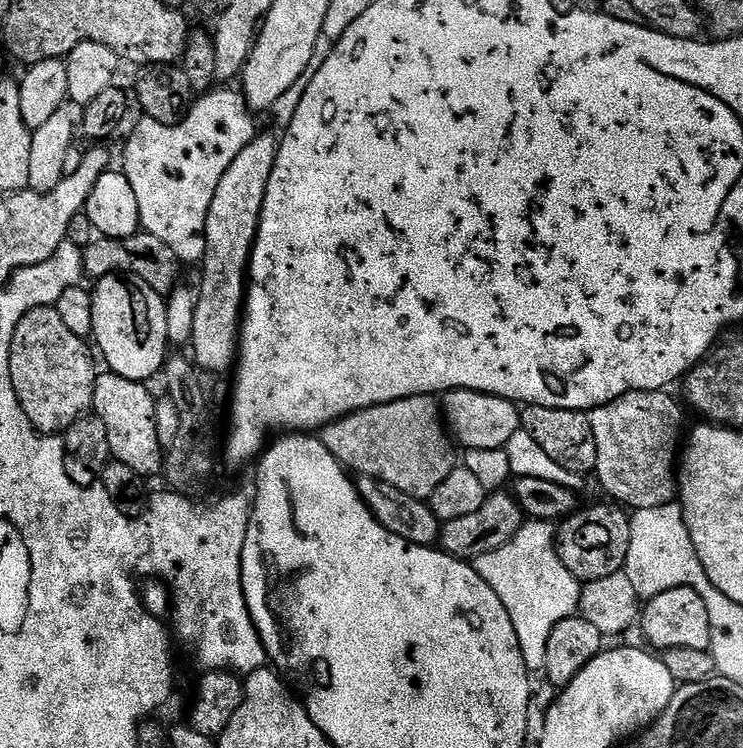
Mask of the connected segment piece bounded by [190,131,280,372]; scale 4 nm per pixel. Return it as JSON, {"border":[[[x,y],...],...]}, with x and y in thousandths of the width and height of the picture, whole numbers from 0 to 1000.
{"border":[[[351,175],[336,195],[328,197],[326,206],[310,217],[310,227],[299,233],[299,243],[293,243],[293,254],[288,254],[288,266],[277,286],[277,334],[268,360],[269,382],[264,392],[265,413],[256,459],[261,485],[275,497],[301,497],[319,485],[326,418],[336,378],[339,332],[345,328],[353,275],[358,270],[358,249],[363,243],[363,233],[369,233],[376,199],[376,186]]]}

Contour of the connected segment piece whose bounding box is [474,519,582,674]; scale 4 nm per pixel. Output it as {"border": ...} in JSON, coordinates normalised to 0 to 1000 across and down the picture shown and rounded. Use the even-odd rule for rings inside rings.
{"border":[[[712,694],[700,702],[700,707],[696,709],[692,721],[677,727],[670,735],[659,735],[659,741],[649,741],[638,750],[638,758],[643,769],[654,778],[654,783],[659,783],[659,789],[665,789],[665,794],[670,794],[672,802],[676,803],[676,810],[681,810],[681,821],[686,821],[686,832],[692,832],[692,842],[697,848],[697,864],[703,864],[703,880],[708,880],[708,890],[712,900],[716,901],[725,900],[732,892],[735,885],[735,858],[740,858],[740,848],[746,842],[746,837],[751,837],[751,832],[756,832],[762,826],[777,822],[781,810],[783,781],[782,777],[773,773],[773,767],[767,767],[767,762],[762,762],[762,757],[756,757],[756,746],[748,739],[748,714],[750,707],[739,697]]]}

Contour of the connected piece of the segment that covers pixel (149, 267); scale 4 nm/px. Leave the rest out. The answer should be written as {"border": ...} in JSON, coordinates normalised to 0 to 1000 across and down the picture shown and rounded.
{"border":[[[192,307],[180,311],[175,318],[143,316],[125,320],[124,325],[110,334],[110,342],[113,368],[125,376],[136,374],[139,369],[171,366],[191,372],[191,377],[197,377],[202,388],[217,393],[226,393],[238,382],[245,362],[242,346],[234,340],[234,334],[229,334],[223,324],[217,324],[214,318],[207,318]]]}

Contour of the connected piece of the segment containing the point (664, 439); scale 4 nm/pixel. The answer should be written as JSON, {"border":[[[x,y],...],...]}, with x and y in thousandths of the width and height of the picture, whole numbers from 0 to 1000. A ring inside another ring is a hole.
{"border":[[[894,521],[886,524],[844,524],[826,537],[798,545],[795,551],[790,552],[791,561],[797,566],[799,591],[805,602],[801,640],[808,640],[809,650],[825,663],[820,664],[841,680],[875,682],[875,676],[903,674],[911,667],[911,615],[913,600],[918,594],[915,571],[921,567],[921,556],[915,552],[917,536],[914,533],[910,536],[907,531],[899,528],[904,527]]]}

